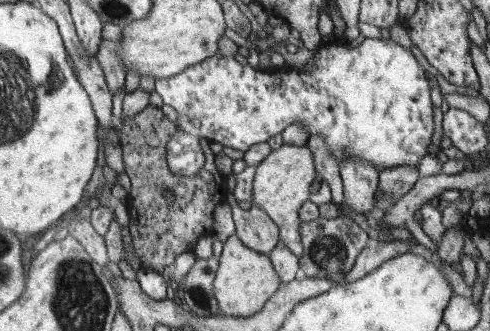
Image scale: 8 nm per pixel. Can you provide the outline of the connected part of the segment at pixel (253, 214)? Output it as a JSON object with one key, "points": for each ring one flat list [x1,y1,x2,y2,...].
{"points":[[252,205,247,211,233,207,233,219,236,227,234,234,257,252,270,254,280,241,279,227,267,211,257,205]]}

